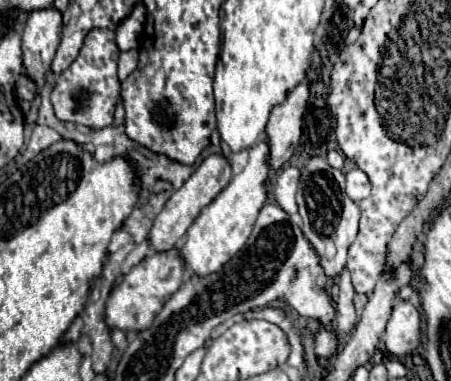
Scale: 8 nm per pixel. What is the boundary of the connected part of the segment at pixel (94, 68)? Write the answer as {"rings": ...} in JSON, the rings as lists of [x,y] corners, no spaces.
{"rings":[[[96,28],[88,32],[78,58],[72,62],[68,70],[60,74],[50,96],[54,112],[62,122],[74,122],[94,130],[102,130],[104,126],[112,124],[114,110],[120,100],[118,56],[120,56],[120,48],[116,46],[112,30]]]}

